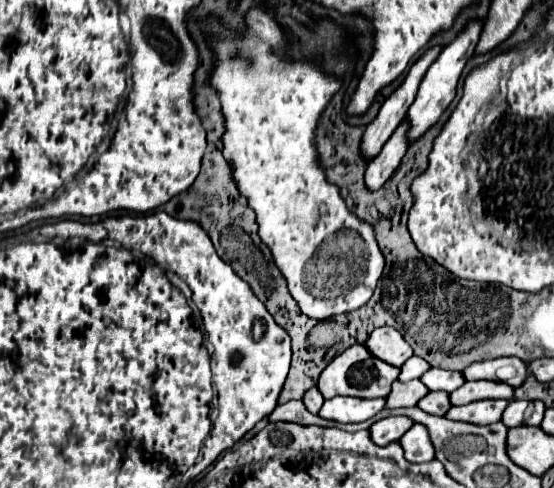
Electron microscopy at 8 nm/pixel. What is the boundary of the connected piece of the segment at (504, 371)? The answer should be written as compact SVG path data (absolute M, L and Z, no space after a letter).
M496 358L496 360L484 360L484 362L474 362L468 368L462 370L464 380L496 380L496 382L506 382L512 388L520 386L528 372L526 364L520 358Z

